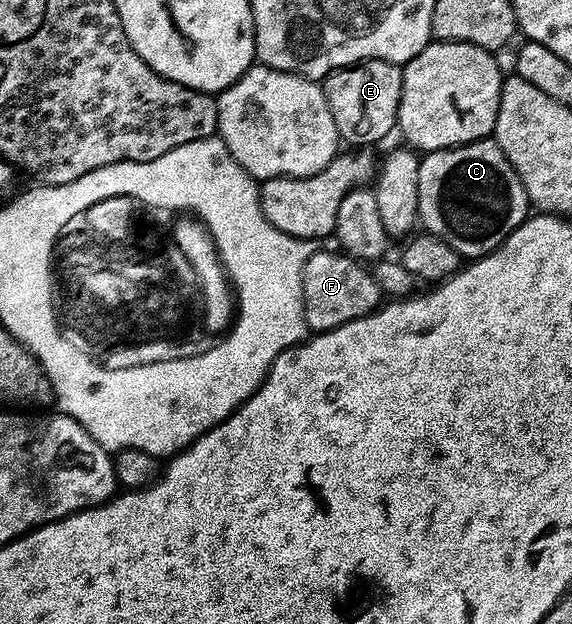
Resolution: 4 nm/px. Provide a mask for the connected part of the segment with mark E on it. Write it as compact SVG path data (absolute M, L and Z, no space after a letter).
M362 61L359 65L347 65L323 78L322 88L341 142L348 144L349 141L352 147L372 147L368 145L382 140L391 129L397 128L396 116L402 95L401 66L389 61Z

